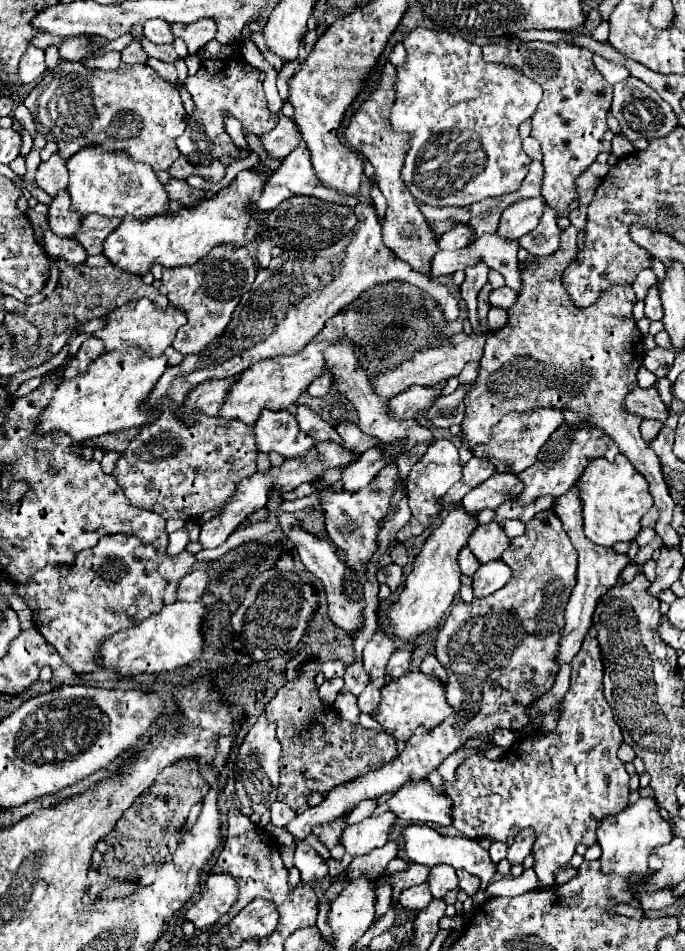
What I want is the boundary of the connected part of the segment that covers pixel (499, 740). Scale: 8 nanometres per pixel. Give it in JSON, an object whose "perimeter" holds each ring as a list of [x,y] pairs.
{"perimeter":[[[499,729],[496,730],[491,737],[494,745],[503,748],[509,748],[516,742],[516,733],[511,730]]]}

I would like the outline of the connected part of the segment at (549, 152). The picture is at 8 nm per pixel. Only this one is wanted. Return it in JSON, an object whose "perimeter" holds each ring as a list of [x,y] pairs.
{"perimeter":[[[499,40],[483,46],[485,62],[503,62],[525,72],[541,84],[543,98],[531,118],[531,136],[543,150],[545,176],[541,196],[557,214],[565,214],[571,202],[579,200],[575,178],[583,174],[601,152],[611,152],[613,132],[607,126],[607,112],[613,98],[613,86],[593,64],[593,52],[567,42],[513,42]]]}

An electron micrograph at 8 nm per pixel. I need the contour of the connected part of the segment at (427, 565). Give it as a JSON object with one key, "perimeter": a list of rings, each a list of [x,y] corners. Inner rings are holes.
{"perimeter":[[[455,502],[453,508],[447,512],[443,522],[431,532],[427,542],[423,544],[421,552],[417,554],[413,562],[413,570],[405,580],[405,588],[399,594],[397,604],[393,604],[387,610],[387,616],[393,624],[395,636],[413,642],[417,636],[421,636],[425,630],[437,628],[439,620],[443,618],[445,610],[451,606],[455,594],[459,592],[459,564],[457,564],[457,554],[461,548],[467,544],[469,534],[477,528],[477,514],[471,514],[463,508],[461,502]],[[429,600],[429,602],[425,602]]]}

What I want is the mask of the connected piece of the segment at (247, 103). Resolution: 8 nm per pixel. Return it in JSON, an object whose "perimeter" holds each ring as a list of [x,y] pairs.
{"perimeter":[[[237,44],[223,46],[217,60],[203,62],[199,72],[195,76],[187,76],[187,80],[183,82],[197,106],[195,112],[187,116],[185,132],[177,138],[177,148],[181,150],[181,154],[185,154],[189,158],[189,162],[209,164],[211,160],[221,158],[221,156],[229,156],[235,160],[241,160],[247,156],[247,154],[239,152],[239,148],[233,144],[231,136],[225,132],[225,124],[223,124],[225,114],[241,120],[243,128],[255,132],[257,136],[275,128],[277,116],[273,116],[267,110],[265,92],[261,86],[261,72],[259,70],[245,72],[243,62],[245,60],[243,60]]]}

